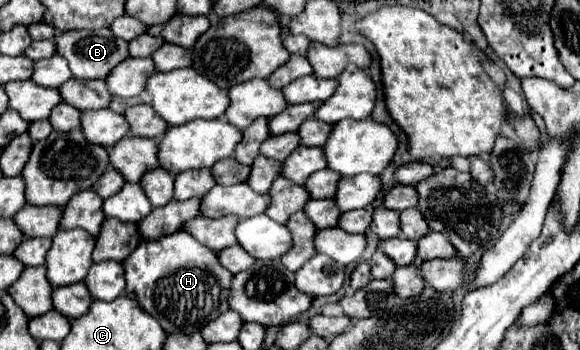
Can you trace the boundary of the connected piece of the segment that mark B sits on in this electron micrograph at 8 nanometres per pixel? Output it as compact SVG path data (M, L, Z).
M110 28L100 30L68 30L54 38L58 44L58 54L64 56L70 64L70 70L74 72L74 78L88 80L88 78L106 78L116 64L130 58L128 54L128 42L122 38L116 38Z

